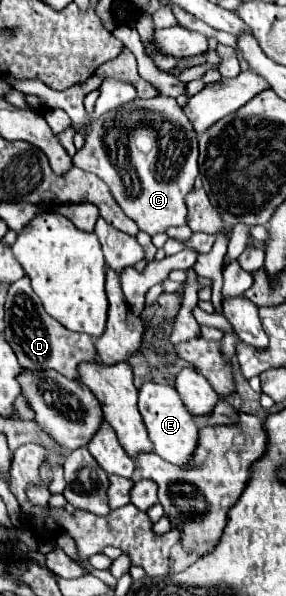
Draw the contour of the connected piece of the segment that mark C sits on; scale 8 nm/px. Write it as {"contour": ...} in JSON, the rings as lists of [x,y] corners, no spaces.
{"contour":[[[172,97],[132,99],[116,111],[96,119],[86,133],[86,145],[72,163],[98,175],[124,213],[148,235],[166,233],[170,227],[188,225],[186,195],[198,177],[196,133]]]}

